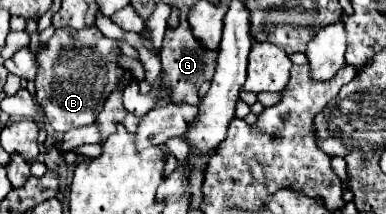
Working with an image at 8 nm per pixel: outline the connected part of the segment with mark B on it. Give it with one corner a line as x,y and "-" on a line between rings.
61,27
49,41
41,43
39,51
35,53
39,65
35,79
37,87
35,101
45,111
47,125
55,133
67,133
71,129
95,123
99,111
103,109
103,103
107,101
107,95
111,95
115,87
125,87
125,79
131,79
131,75
127,75
127,69
117,65
119,55
121,55
119,43
115,39
107,39
97,27
87,27
83,31
71,31
71,27

